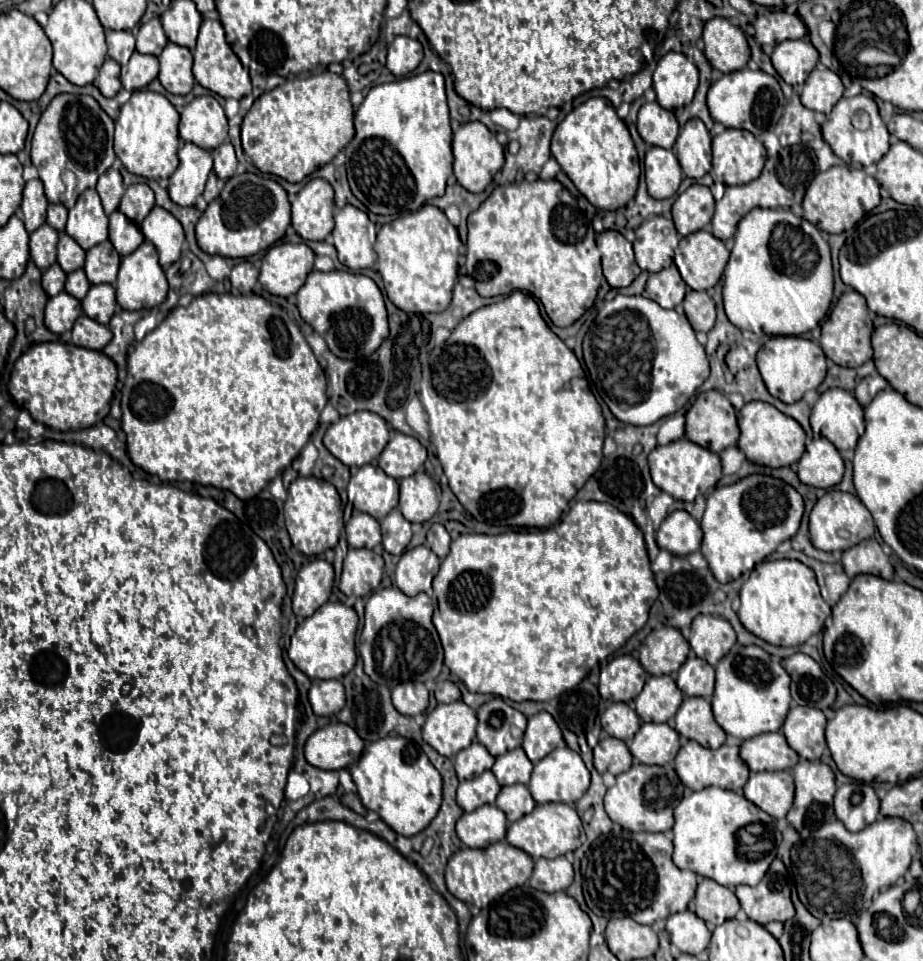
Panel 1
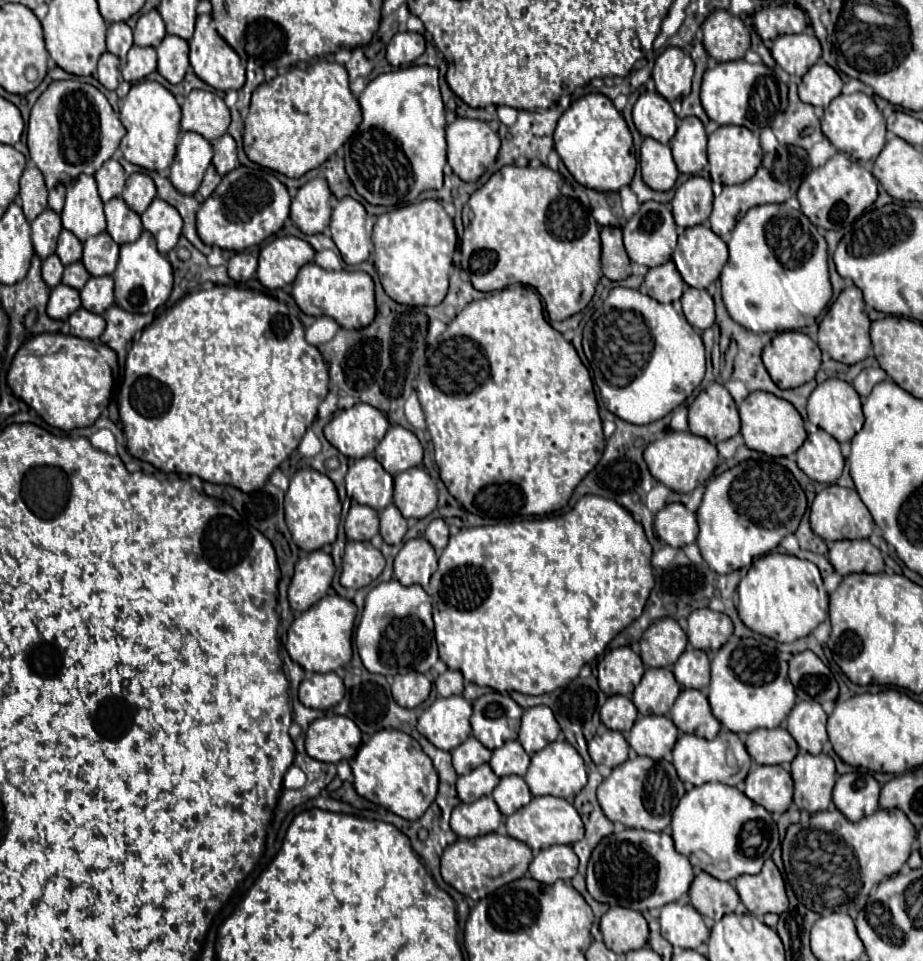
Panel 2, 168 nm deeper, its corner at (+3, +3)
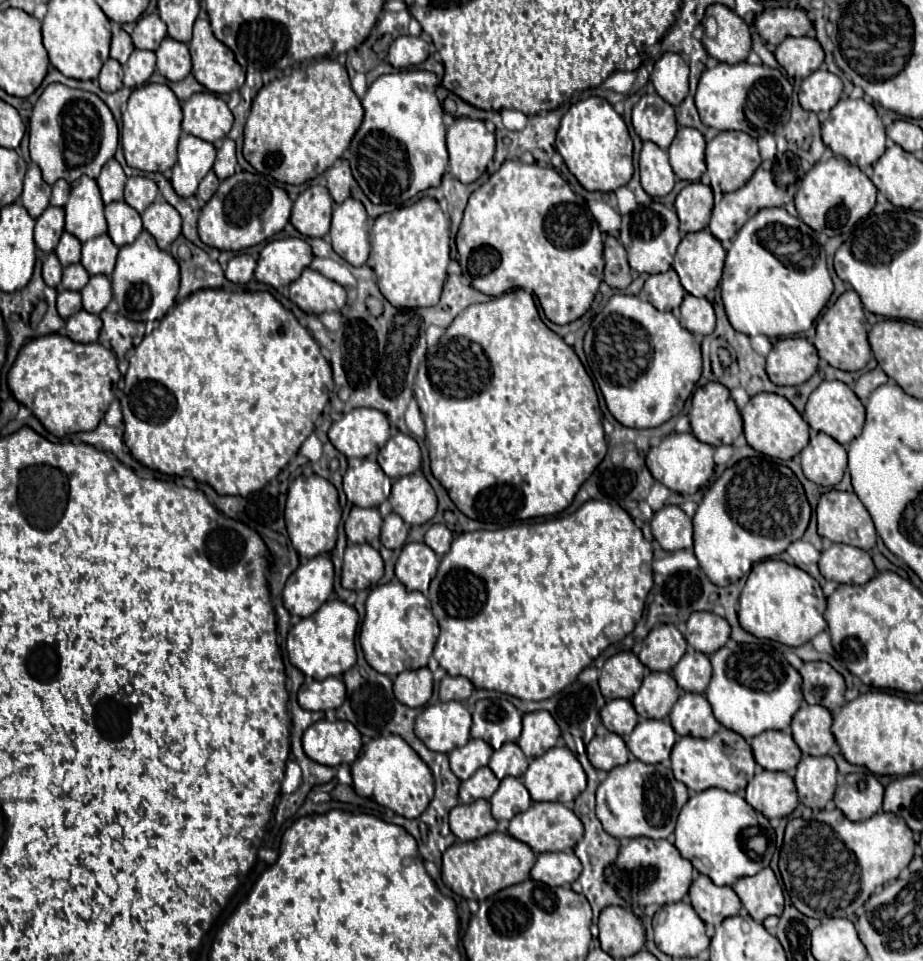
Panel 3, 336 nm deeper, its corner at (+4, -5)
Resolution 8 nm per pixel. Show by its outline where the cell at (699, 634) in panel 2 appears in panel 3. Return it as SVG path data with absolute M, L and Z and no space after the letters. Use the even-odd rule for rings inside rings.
M708 611L692 613L686 623L686 641L700 653L716 653L726 645L730 637L730 625L724 617L718 617Z

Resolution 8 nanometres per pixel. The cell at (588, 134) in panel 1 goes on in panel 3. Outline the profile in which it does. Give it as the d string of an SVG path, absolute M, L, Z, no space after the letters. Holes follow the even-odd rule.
M602 97L582 99L568 109L558 129L556 151L562 155L570 173L588 191L616 191L618 187L628 185L634 173L633 142L626 123Z

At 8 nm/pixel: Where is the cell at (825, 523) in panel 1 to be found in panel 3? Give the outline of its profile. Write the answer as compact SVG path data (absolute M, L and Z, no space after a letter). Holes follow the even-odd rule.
M828 491L820 497L818 507L816 507L816 517L818 517L818 535L824 539L830 539L834 543L846 543L852 547L860 547L870 551L876 545L876 529L874 523L864 509L862 501L856 497L856 493L846 493L846 491Z

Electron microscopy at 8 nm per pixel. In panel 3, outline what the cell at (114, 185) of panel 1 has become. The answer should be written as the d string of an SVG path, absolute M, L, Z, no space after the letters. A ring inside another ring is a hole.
M110 159L102 173L98 175L98 187L100 187L100 193L102 193L102 201L108 205L108 203L114 203L114 201L122 201L122 191L124 191L124 185L126 185L126 175L120 167L120 163L116 159Z

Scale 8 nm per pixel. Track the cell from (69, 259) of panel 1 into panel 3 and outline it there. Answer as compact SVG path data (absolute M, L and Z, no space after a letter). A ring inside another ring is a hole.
M64 233L54 253L58 255L62 267L68 267L68 265L80 261L80 249L82 249L82 243L76 237L72 237L70 233Z

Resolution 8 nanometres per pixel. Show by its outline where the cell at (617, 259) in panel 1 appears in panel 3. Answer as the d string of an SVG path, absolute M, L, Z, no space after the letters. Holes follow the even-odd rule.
M606 237L604 241L604 281L614 289L626 289L632 281L630 265L626 261L626 251L616 237Z

